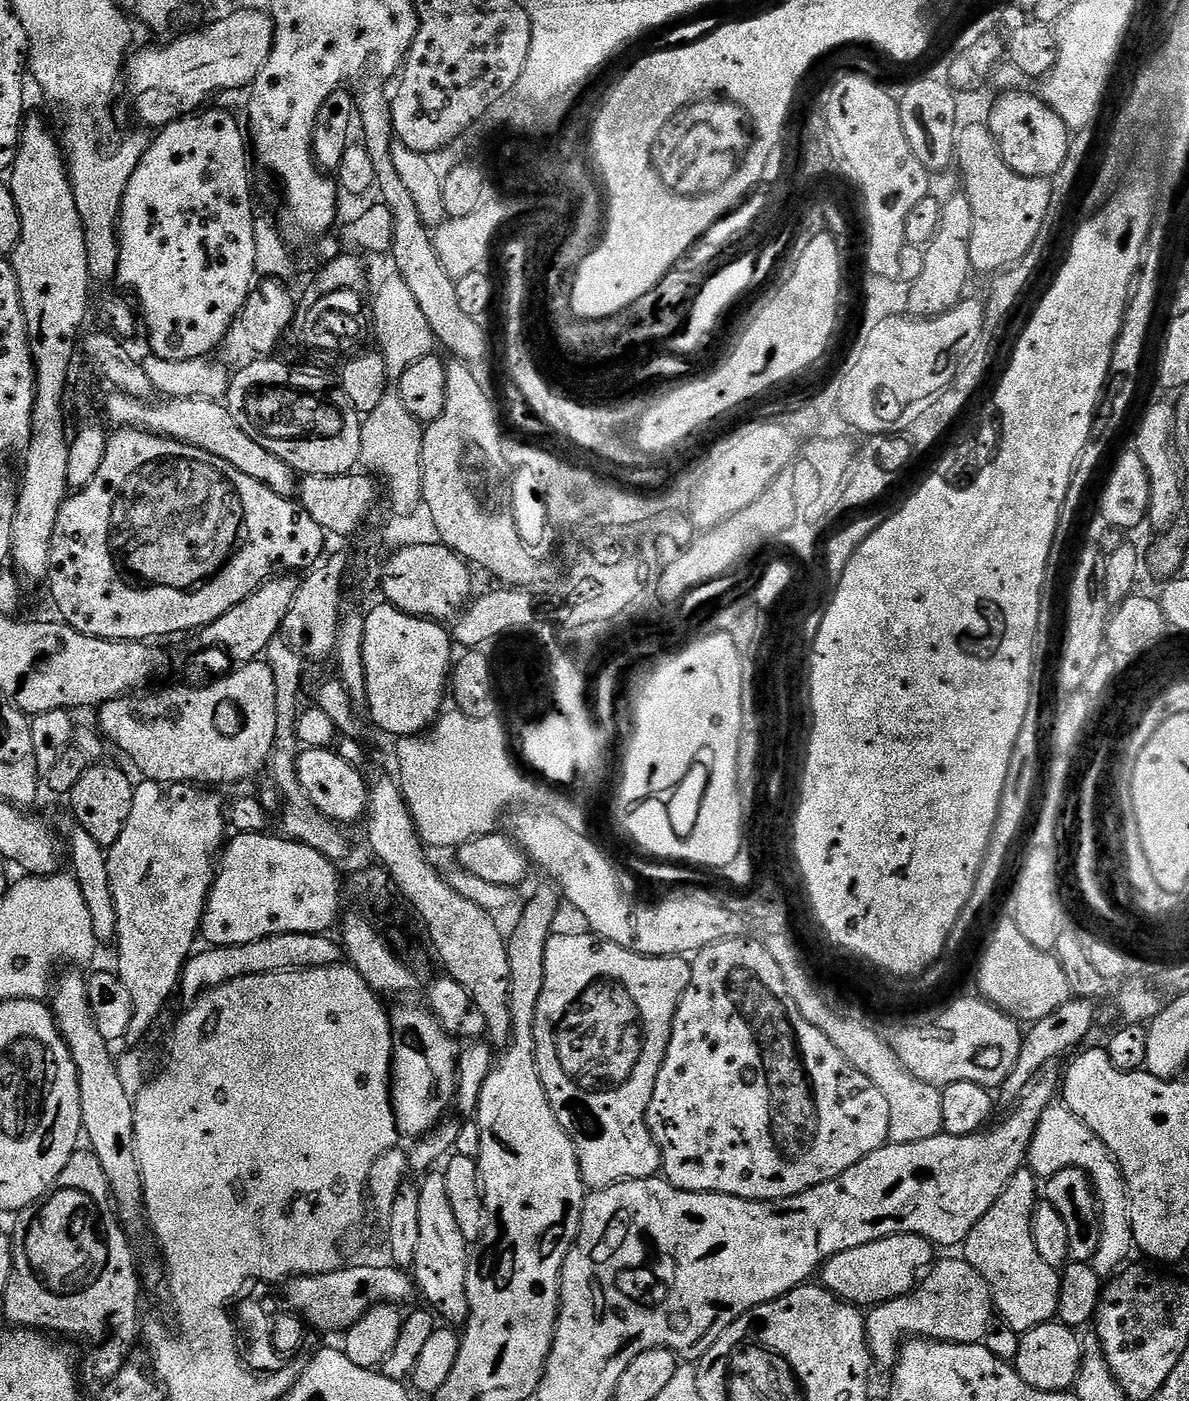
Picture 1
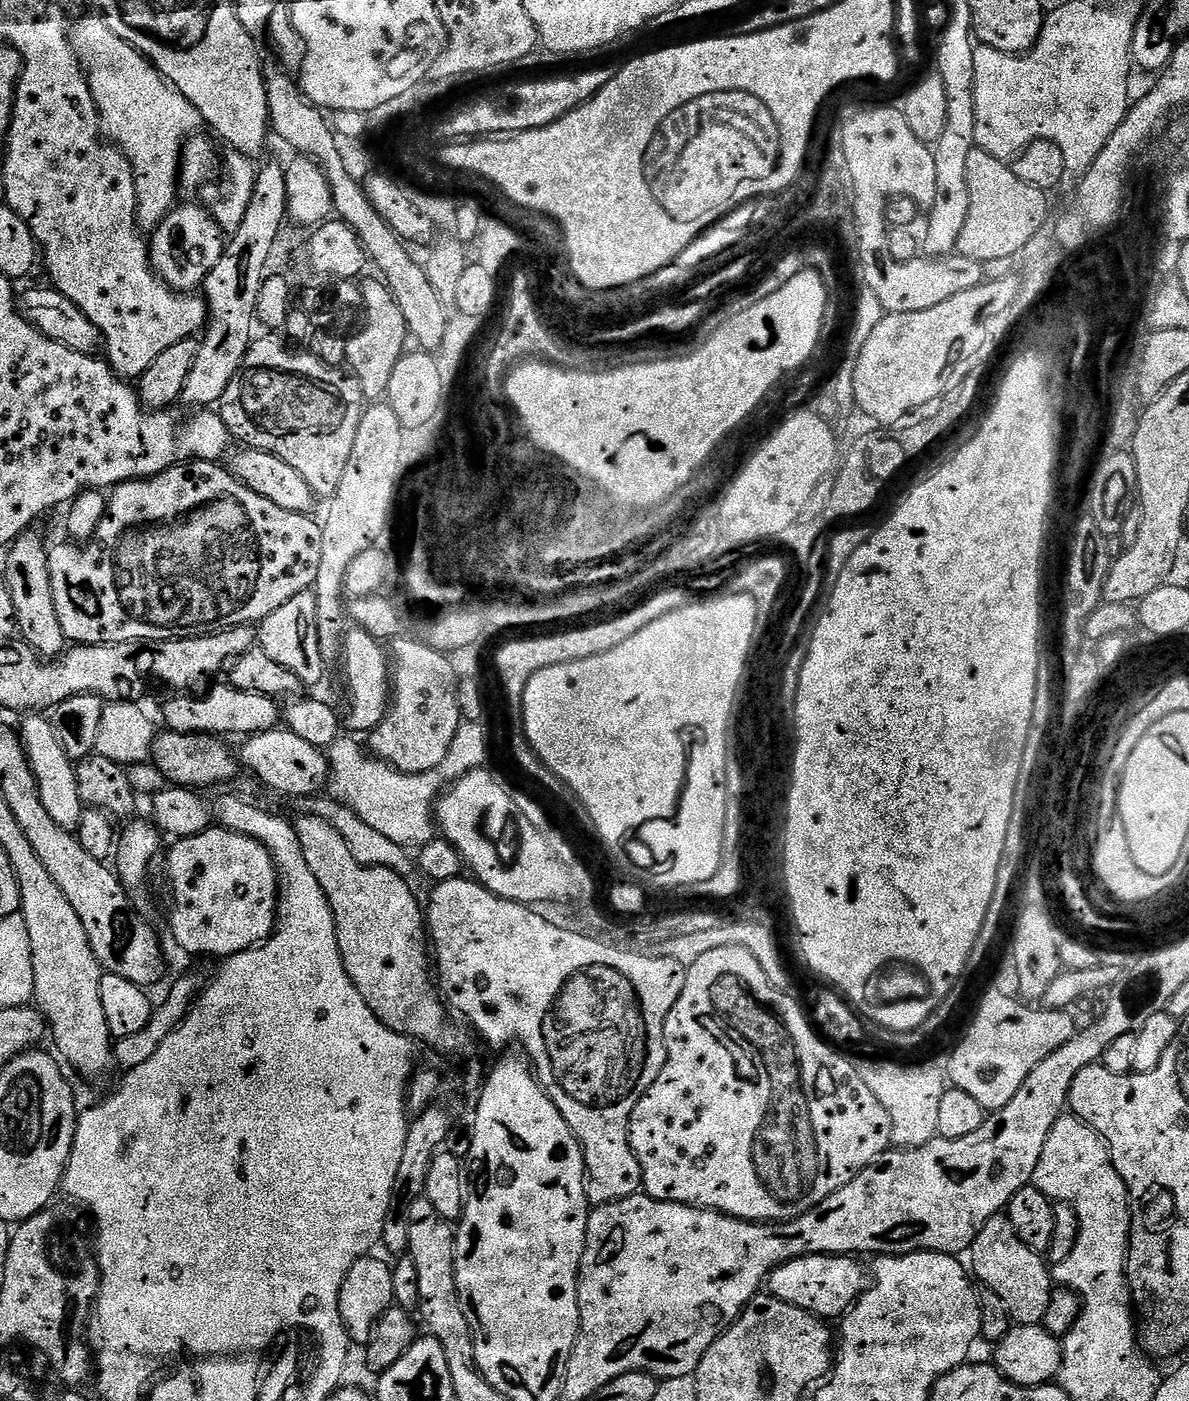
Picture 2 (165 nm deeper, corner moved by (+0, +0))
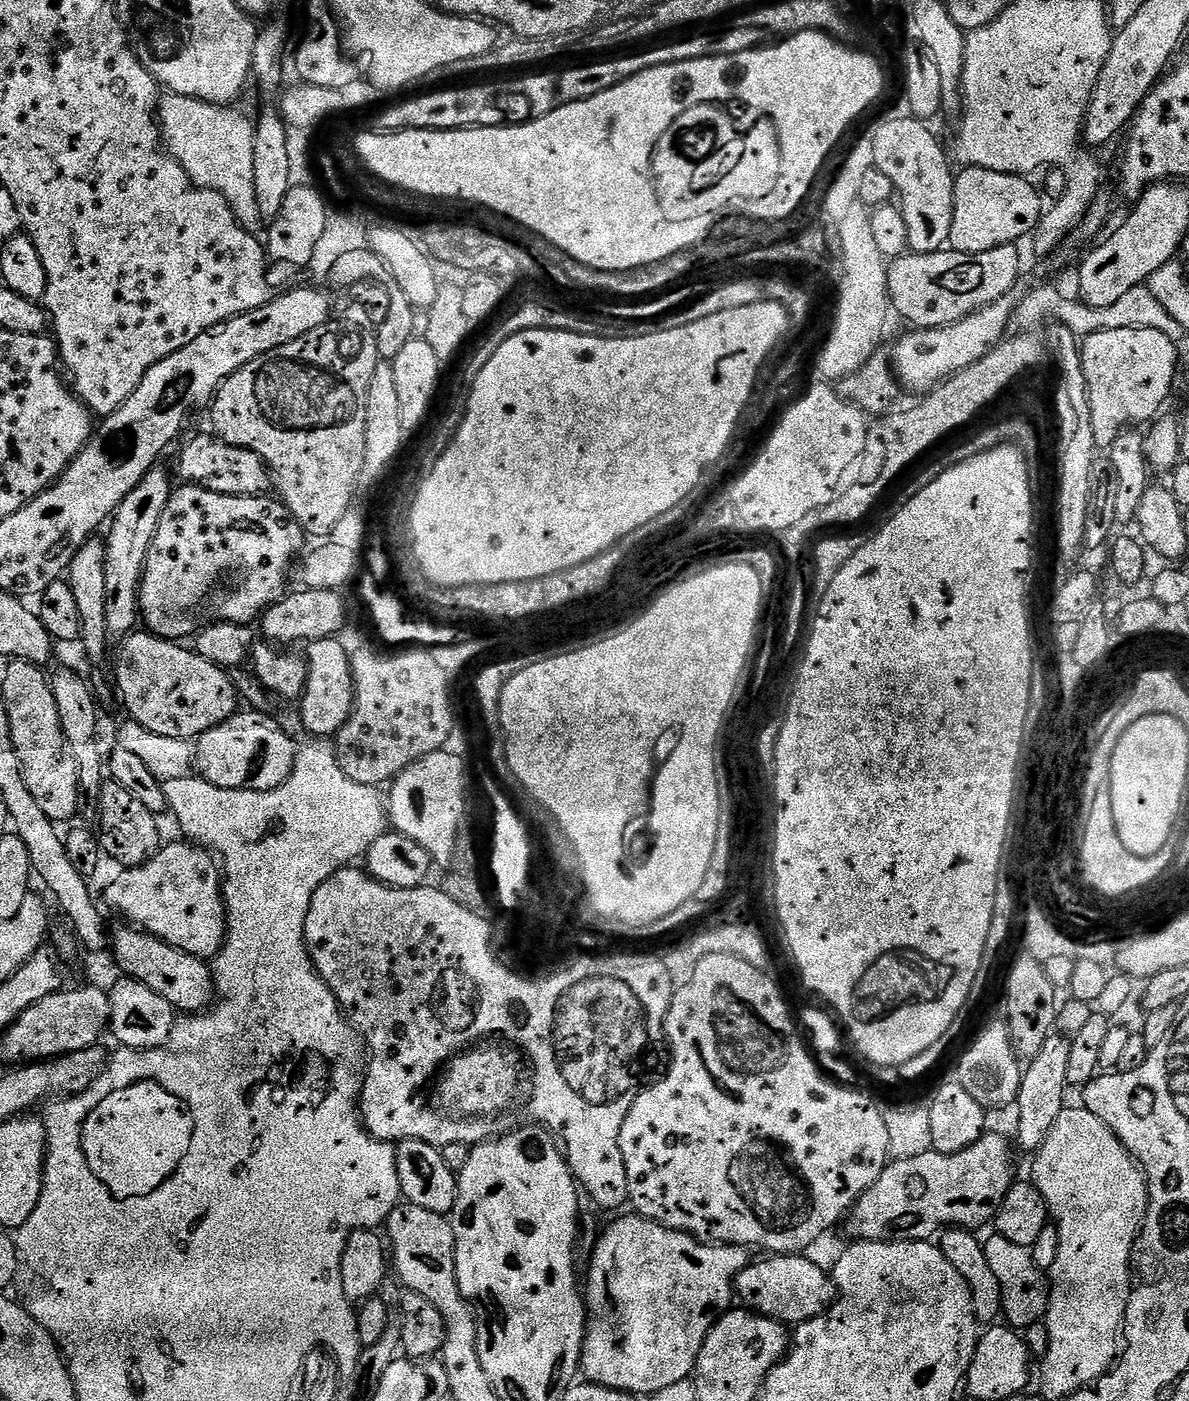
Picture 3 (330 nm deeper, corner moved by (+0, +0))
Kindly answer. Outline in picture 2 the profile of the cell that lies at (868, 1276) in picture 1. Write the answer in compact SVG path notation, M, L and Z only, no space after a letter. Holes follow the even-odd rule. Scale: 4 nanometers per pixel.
M825 1254L823 1256L800 1256L796 1260L778 1266L769 1274L766 1288L771 1295L778 1297L790 1306L798 1306L810 1314L819 1316L825 1321L832 1322L843 1317L844 1313L860 1299L866 1287L866 1268L859 1264L859 1259L848 1254Z

